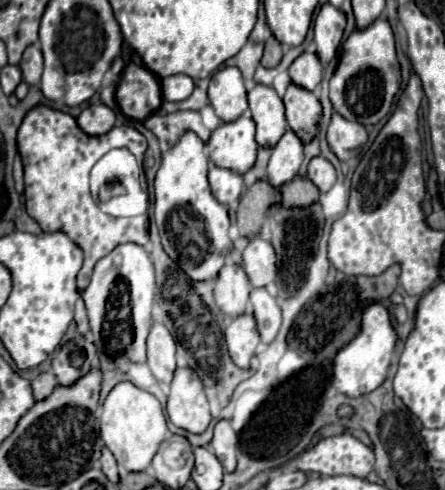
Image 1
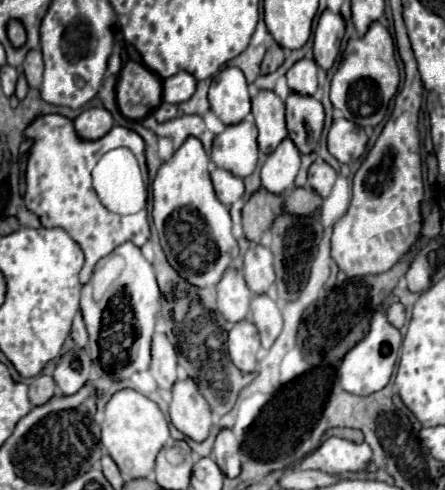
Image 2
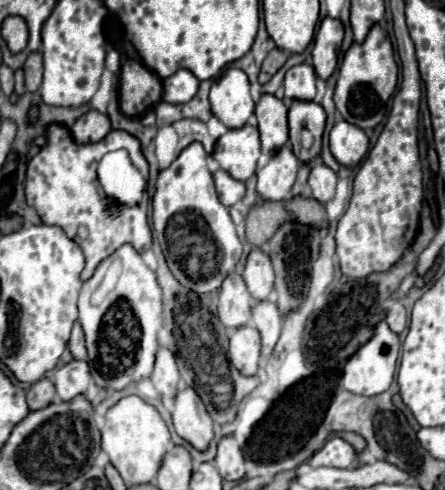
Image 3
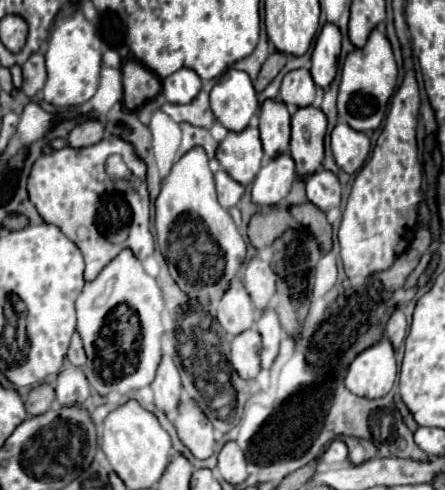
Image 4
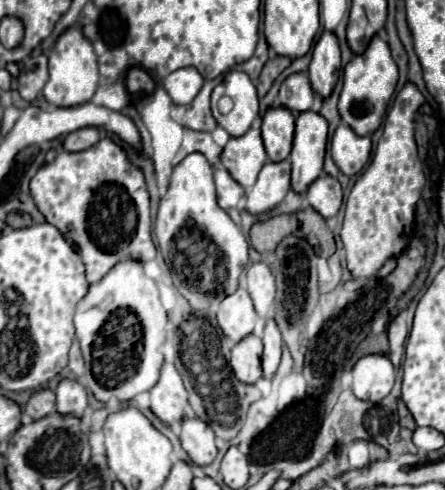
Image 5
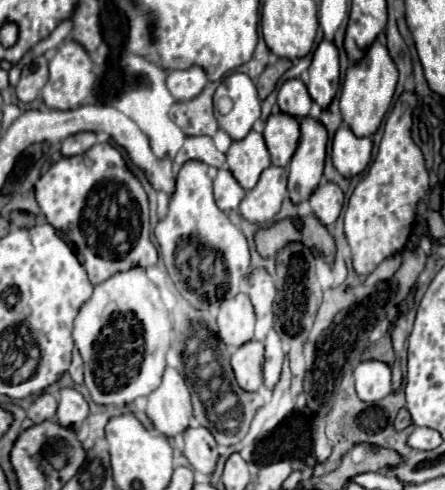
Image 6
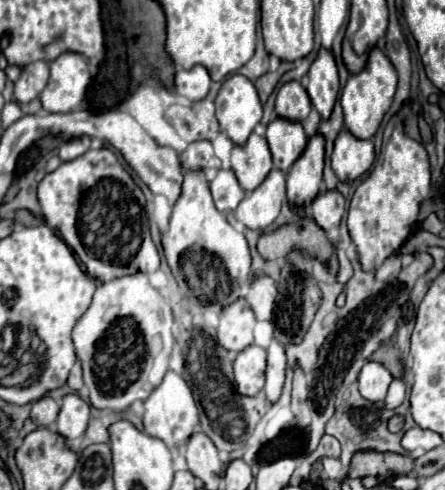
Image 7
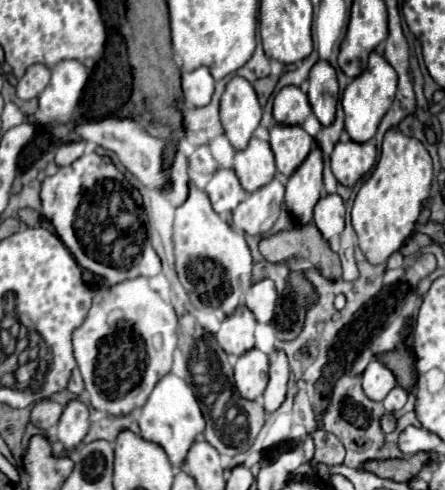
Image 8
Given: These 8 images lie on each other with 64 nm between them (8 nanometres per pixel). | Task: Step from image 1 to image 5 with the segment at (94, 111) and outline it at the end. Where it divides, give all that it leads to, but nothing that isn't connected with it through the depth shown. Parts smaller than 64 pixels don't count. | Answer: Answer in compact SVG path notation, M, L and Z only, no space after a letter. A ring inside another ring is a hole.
M80 128L76 132L70 132L64 140L64 150L68 152L80 152L90 146L94 146L100 140L100 130L98 128Z

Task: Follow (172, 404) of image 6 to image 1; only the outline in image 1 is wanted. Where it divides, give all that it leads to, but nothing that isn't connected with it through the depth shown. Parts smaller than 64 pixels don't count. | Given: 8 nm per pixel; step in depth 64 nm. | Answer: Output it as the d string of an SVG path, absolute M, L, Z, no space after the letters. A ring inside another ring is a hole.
M158 322L152 324L148 340L146 340L146 354L148 354L148 368L156 376L156 380L170 384L174 370L176 370L176 358L174 358L174 338L170 330Z

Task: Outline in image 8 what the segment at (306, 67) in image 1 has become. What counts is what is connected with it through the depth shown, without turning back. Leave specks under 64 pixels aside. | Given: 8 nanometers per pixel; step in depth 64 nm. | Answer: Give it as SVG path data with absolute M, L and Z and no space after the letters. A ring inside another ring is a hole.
M284 86L274 98L274 120L280 124L302 124L310 112L308 96L298 86Z

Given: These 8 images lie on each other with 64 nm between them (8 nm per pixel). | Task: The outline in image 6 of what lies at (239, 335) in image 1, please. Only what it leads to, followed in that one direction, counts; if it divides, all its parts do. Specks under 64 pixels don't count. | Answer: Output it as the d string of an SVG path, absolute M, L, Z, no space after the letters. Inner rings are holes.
M250 340L242 344L232 354L232 370L240 388L254 392L262 386L262 366L264 366L264 344L258 340Z

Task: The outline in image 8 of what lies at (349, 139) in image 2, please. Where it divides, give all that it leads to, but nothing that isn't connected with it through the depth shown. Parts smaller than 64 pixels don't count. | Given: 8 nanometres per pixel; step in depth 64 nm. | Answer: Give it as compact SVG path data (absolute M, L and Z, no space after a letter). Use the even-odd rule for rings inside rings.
M338 142L332 156L332 172L344 186L354 186L376 162L376 146L372 142Z

